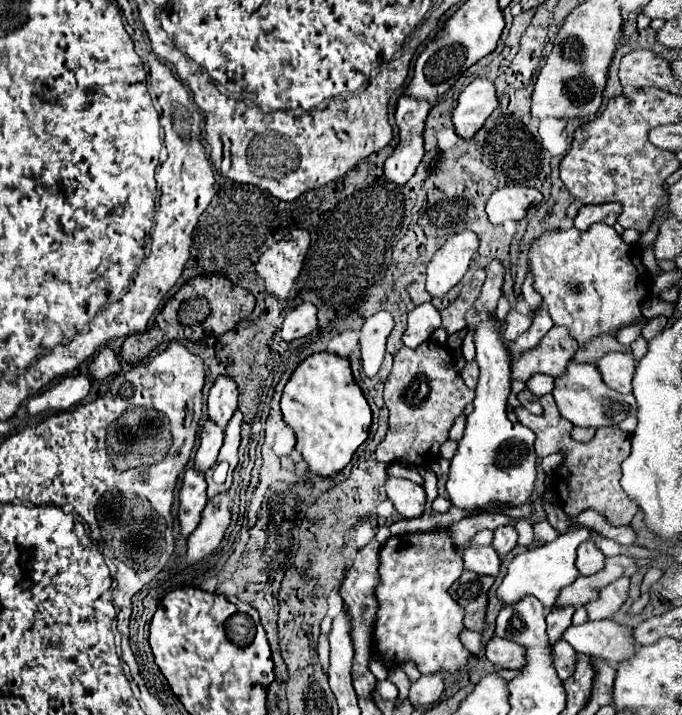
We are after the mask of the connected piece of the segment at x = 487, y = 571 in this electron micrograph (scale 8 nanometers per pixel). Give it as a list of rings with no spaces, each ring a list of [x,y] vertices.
[[[470,545],[462,553],[464,559],[464,569],[474,571],[478,575],[498,575],[500,569],[500,557],[492,547],[484,545]]]

